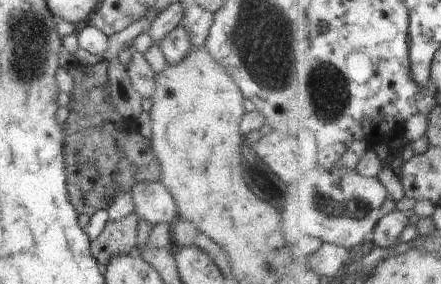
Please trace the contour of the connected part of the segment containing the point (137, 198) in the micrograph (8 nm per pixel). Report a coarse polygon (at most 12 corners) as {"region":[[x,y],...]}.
{"region":[[161,181],[135,183],[140,219],[171,226],[178,208]]}

